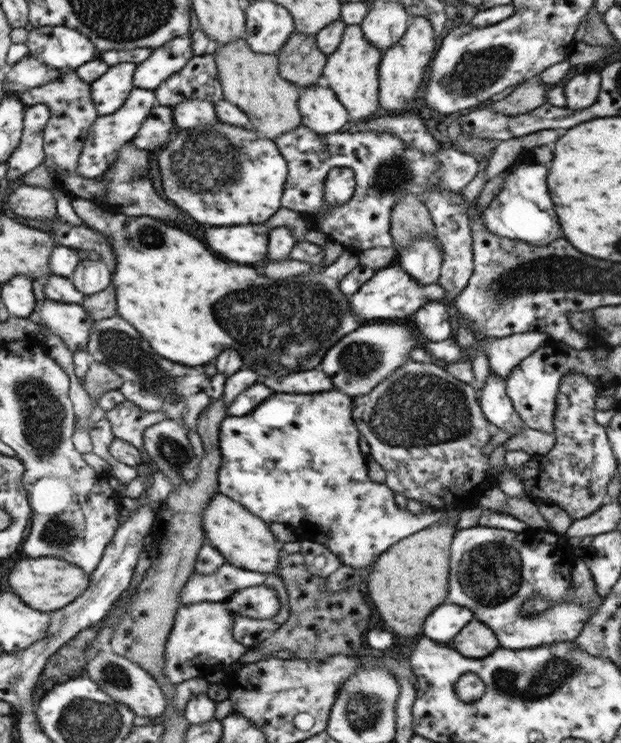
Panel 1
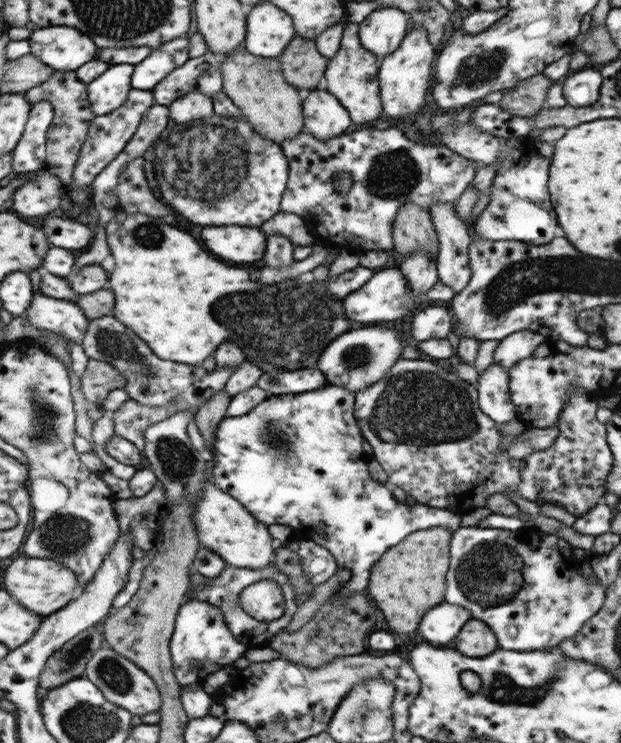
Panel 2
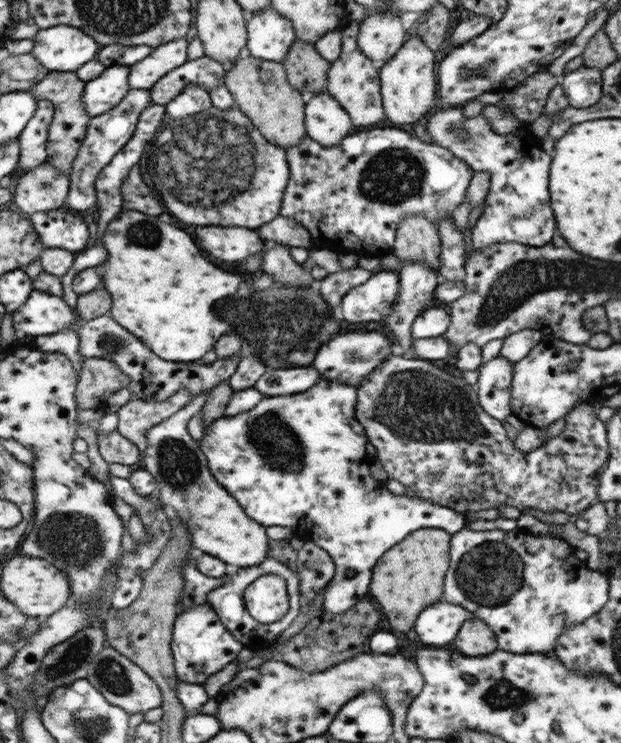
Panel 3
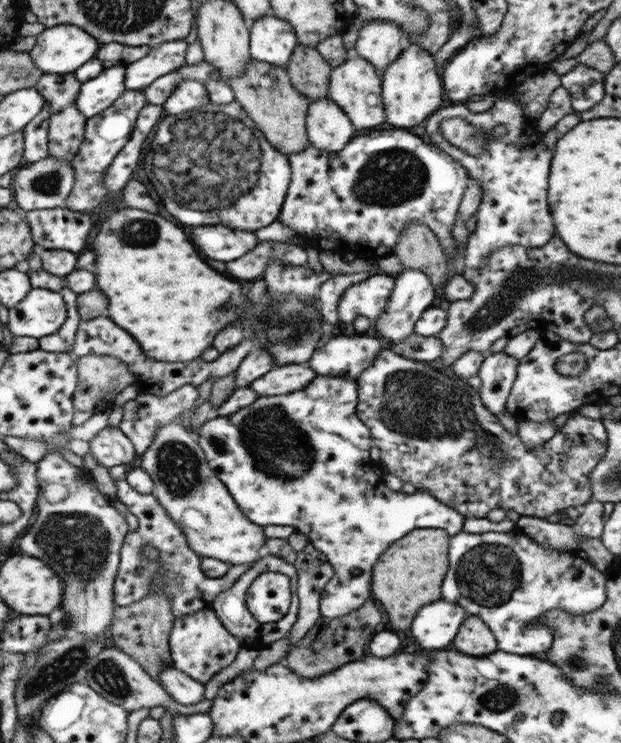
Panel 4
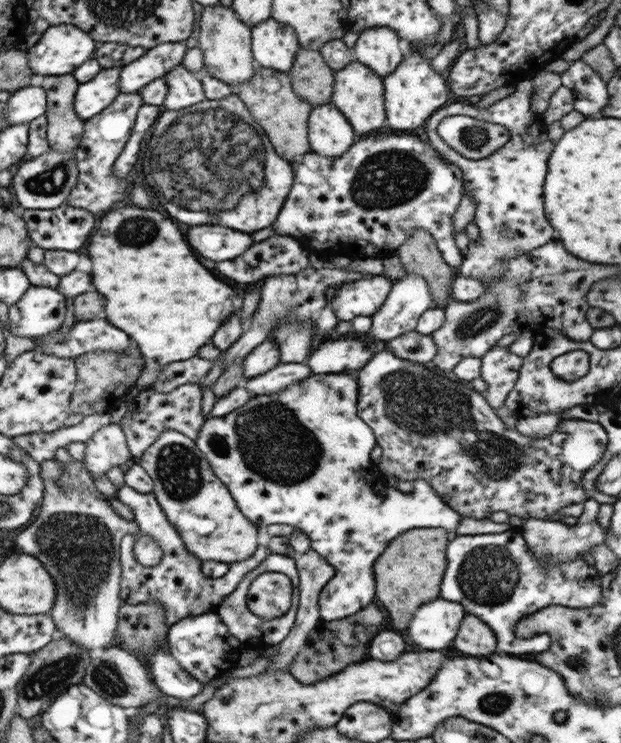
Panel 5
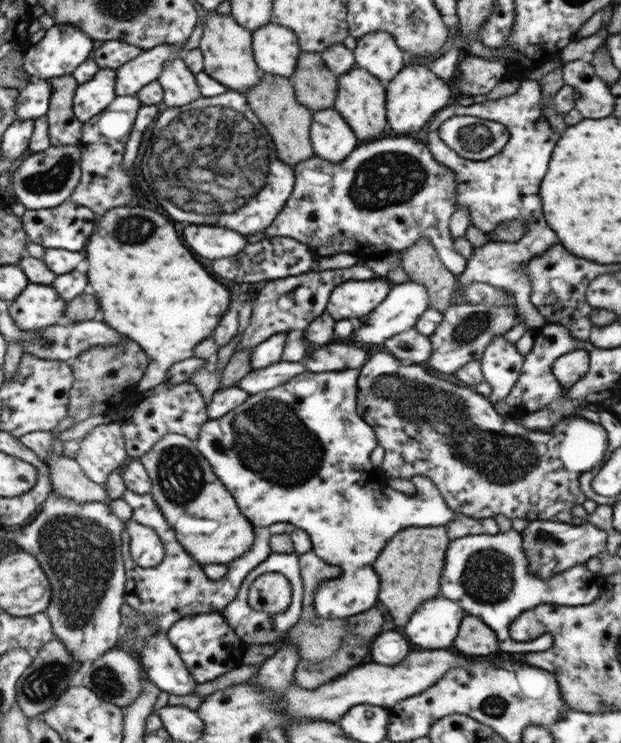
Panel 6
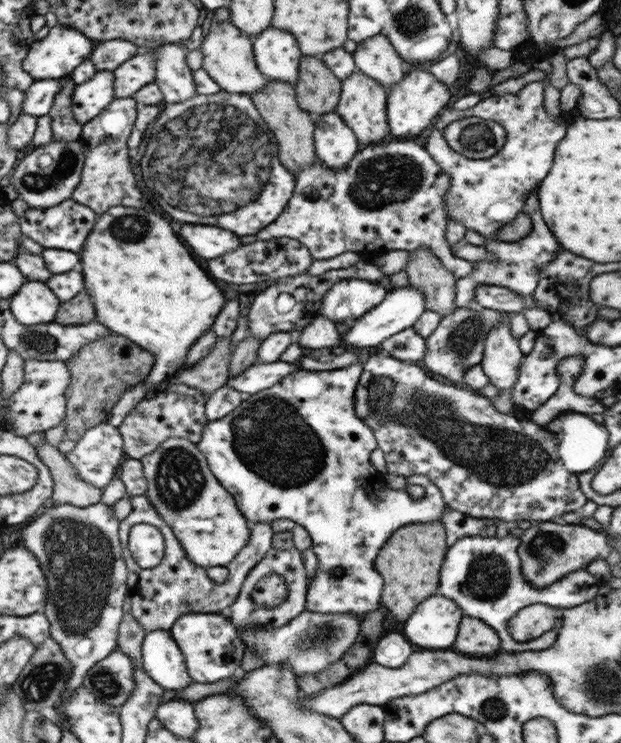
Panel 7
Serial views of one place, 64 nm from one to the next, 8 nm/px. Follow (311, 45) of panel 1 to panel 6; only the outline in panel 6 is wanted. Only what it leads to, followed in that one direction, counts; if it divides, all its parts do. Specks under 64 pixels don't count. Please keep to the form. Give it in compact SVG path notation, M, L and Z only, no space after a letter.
M301 52L289 80L297 102L307 106L313 114L317 110L333 108L337 96L337 76L323 64L321 54Z

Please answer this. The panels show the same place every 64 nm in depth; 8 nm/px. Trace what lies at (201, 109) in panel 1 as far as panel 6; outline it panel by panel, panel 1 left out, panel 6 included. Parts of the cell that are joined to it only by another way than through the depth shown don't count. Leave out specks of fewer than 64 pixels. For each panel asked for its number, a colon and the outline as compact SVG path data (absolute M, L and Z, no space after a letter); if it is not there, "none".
2: M191 92L191 94L177 98L167 108L169 108L169 116L173 122L187 124L187 122L199 120L199 118L211 116L213 114L213 98L209 98L201 92Z
3: M189 84L183 92L179 92L171 102L165 104L165 110L167 110L167 116L179 120L179 118L187 118L187 116L205 112L211 106L213 104L211 104L209 92L197 84Z
4: M193 78L189 80L183 80L175 92L163 102L163 108L165 108L165 114L183 114L183 112L189 112L189 110L195 110L195 108L203 108L211 104L209 100L209 94L205 90L205 86Z
5: M183 64L169 70L163 78L167 80L167 96L163 102L165 110L183 110L207 100L199 76L189 72Z
6: M181 54L167 62L155 82L159 82L163 88L163 104L167 108L179 108L201 98L195 74L187 70Z

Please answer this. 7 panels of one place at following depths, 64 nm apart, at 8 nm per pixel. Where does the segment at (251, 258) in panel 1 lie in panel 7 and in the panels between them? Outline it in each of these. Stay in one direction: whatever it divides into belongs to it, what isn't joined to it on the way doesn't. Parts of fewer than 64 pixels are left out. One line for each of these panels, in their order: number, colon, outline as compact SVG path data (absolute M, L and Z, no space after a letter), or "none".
2: M211 226L211 228L203 228L199 232L199 238L211 254L231 262L261 260L267 246L267 236L261 232L261 228Z
3: M205 226L195 230L197 244L223 262L245 260L255 252L261 252L267 242L257 236L257 230L247 228L221 228L221 226Z
4: M225 226L193 228L189 238L205 256L219 262L235 260L259 244L255 232L231 230Z
5: M191 226L187 230L187 244L203 258L221 262L243 254L251 246L251 234L233 232L221 226Z
6: M187 226L183 228L183 240L189 244L189 248L207 258L207 260L217 260L217 258L227 258L233 254L239 254L247 246L245 242L247 236L231 232L227 228L217 228L217 226Z
7: M185 224L179 228L179 236L187 242L187 246L201 258L217 258L223 254L233 252L241 246L239 236L221 230L217 226L199 226L199 224Z

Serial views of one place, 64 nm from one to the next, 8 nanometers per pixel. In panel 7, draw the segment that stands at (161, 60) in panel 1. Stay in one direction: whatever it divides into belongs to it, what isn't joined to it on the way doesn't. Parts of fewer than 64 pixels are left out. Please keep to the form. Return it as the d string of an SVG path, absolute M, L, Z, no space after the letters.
M139 52L131 60L123 62L119 68L113 70L115 76L115 100L117 98L133 98L143 86L155 82L155 58L153 54Z

